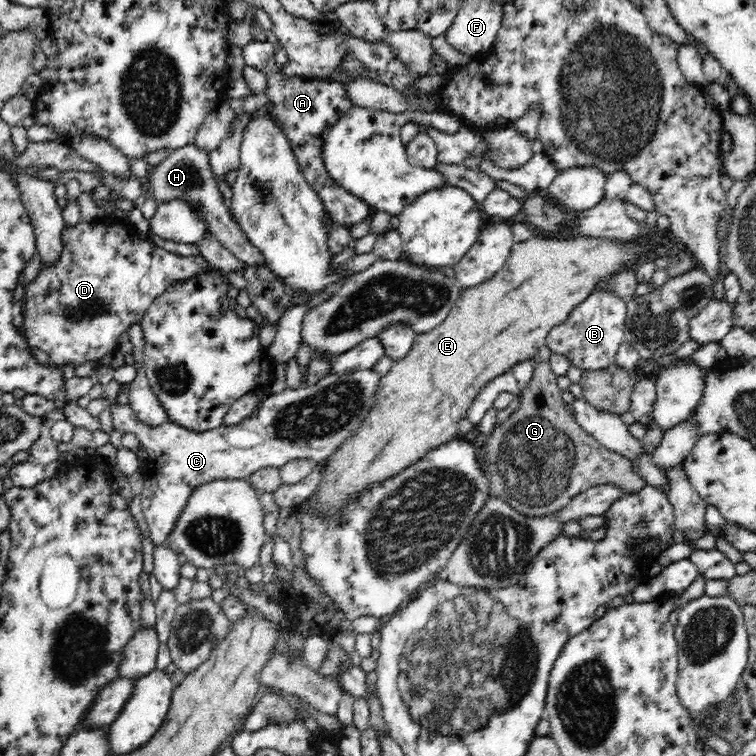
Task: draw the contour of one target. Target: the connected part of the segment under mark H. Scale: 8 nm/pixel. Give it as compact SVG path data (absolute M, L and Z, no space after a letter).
M194 144L172 149L157 165L150 165L148 174L150 176L150 186L146 187L140 183L140 178L130 175L127 179L122 179L108 171L98 169L101 176L100 185L113 190L118 196L123 196L126 200L135 202L137 198L154 198L157 204L162 202L170 202L174 198L184 198L187 202L191 202L199 215L205 220L209 233L214 236L224 248L235 254L235 257L246 265L264 265L267 262L264 260L264 255L257 247L252 246L248 241L247 234L242 232L242 229L235 223L231 217L228 206L224 201L222 192L218 189L218 180L216 174L210 169L210 161L208 158L209 152L206 152Z

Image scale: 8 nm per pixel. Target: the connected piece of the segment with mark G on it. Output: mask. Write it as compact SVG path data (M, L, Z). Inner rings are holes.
M536 358L532 378L518 393L515 406L507 412L502 424L495 426L488 436L485 446L486 464L491 478L489 491L493 496L501 498L512 509L528 517L546 517L566 509L573 498L592 488L613 484L627 492L636 493L646 482L635 472L632 461L607 450L602 443L588 434L576 421L569 404L562 399L562 390L557 383L557 374L551 369L550 363Z

